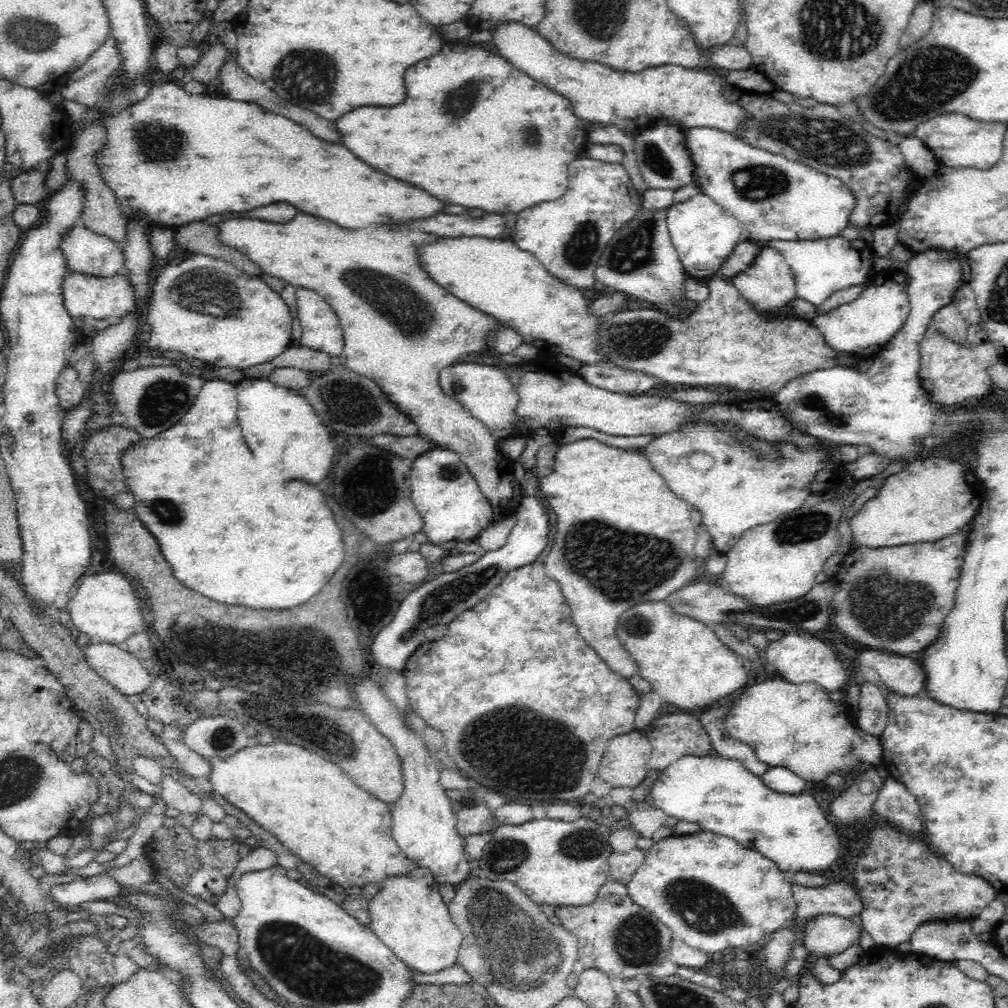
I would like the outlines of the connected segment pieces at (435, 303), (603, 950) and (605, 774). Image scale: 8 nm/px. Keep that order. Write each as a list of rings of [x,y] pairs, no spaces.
[[[298,214],[298,216],[296,216],[292,222],[288,222],[288,224],[274,224],[274,222],[266,222],[266,220],[246,217],[241,219],[229,219],[217,225],[217,230],[219,230],[219,240],[221,240],[223,244],[226,244],[226,247],[231,247],[242,252],[242,254],[250,258],[252,262],[255,262],[260,270],[264,270],[264,272],[270,274],[270,276],[282,278],[282,280],[286,280],[286,282],[292,284],[292,286],[317,292],[334,309],[343,330],[344,346],[341,354],[342,364],[351,368],[354,372],[373,380],[382,389],[382,392],[386,394],[388,400],[418,426],[417,430],[422,437],[430,439],[436,444],[438,449],[448,449],[458,454],[462,462],[468,467],[474,480],[479,484],[484,496],[490,501],[493,508],[492,522],[498,522],[498,520],[502,520],[502,518],[514,516],[515,508],[509,509],[505,507],[505,503],[512,498],[512,490],[514,490],[514,470],[510,468],[507,462],[504,462],[502,454],[500,450],[498,450],[498,440],[490,434],[486,425],[477,418],[474,418],[454,398],[449,398],[444,395],[444,391],[439,383],[439,374],[442,369],[454,365],[461,354],[487,350],[488,341],[492,341],[492,336],[496,334],[497,330],[502,329],[503,325],[489,314],[469,304],[464,304],[462,300],[458,300],[456,296],[452,296],[448,290],[442,290],[442,286],[438,286],[438,284],[422,270],[420,260],[418,260],[418,250],[420,250],[422,246],[430,244],[430,242],[436,242],[438,236],[426,234],[426,232],[422,232],[422,230],[414,230],[412,226],[406,226],[406,224],[407,223],[400,222],[394,224],[394,226],[376,226],[376,228],[370,228],[370,230],[344,230],[344,228],[340,228],[340,226],[334,224],[334,222],[326,222],[326,220],[316,218],[316,216],[310,216],[310,214]]]
[[[608,880],[599,890],[596,900],[586,906],[554,906],[554,914],[564,930],[575,934],[579,940],[579,960],[581,969],[597,968],[609,978],[630,978],[640,974],[648,975],[654,966],[668,959],[673,940],[670,929],[662,924],[650,911],[638,906],[628,895],[626,885]]]
[[[642,731],[612,738],[599,766],[598,776],[613,788],[638,786],[650,769],[647,766],[651,754],[651,743]]]

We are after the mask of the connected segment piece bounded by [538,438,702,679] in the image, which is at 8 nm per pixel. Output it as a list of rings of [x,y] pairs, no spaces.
[[[586,438],[580,439],[572,443],[558,444],[558,450],[554,452],[554,466],[549,475],[546,475],[540,484],[538,490],[542,490],[544,498],[548,501],[548,506],[554,510],[556,514],[556,533],[554,535],[554,544],[547,556],[545,557],[546,576],[553,578],[562,588],[562,594],[572,610],[572,622],[578,626],[578,632],[582,634],[582,638],[588,642],[602,661],[610,667],[614,673],[622,675],[624,678],[638,675],[638,663],[634,661],[630,652],[628,652],[616,635],[617,623],[619,617],[626,611],[642,602],[664,601],[668,595],[673,594],[676,590],[682,589],[682,586],[693,582],[695,576],[702,568],[702,562],[698,560],[695,553],[694,545],[696,540],[696,526],[690,520],[690,508],[682,498],[676,498],[670,488],[666,486],[666,480],[654,472],[654,467],[646,455],[641,452],[637,453],[635,449],[622,449],[606,445],[596,439]]]

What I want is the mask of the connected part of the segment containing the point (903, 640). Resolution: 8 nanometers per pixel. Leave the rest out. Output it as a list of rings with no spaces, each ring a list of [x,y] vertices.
[[[970,526],[933,543],[880,548],[858,546],[850,550],[841,557],[842,563],[833,584],[836,588],[832,600],[833,624],[838,630],[842,630],[842,633],[862,642],[870,649],[901,656],[921,655],[925,648],[938,638],[947,614],[953,610],[968,532]]]

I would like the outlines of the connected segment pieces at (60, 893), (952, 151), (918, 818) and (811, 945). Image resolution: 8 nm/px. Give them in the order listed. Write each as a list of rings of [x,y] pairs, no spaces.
[[[92,875],[88,880],[76,880],[68,884],[58,884],[49,890],[54,902],[66,908],[81,908],[84,902],[92,903],[94,900],[117,900],[123,888],[121,884],[105,875]]]
[[[945,113],[922,122],[912,137],[922,142],[936,157],[936,162],[946,167],[990,170],[1003,155],[1007,126],[1002,122],[974,121],[961,113]]]
[[[897,778],[885,779],[874,803],[876,816],[888,818],[909,834],[918,835],[924,822],[923,812],[917,798]]]
[[[834,915],[811,918],[803,930],[800,953],[811,952],[812,960],[822,955],[836,956],[858,941],[858,928],[850,919]]]

